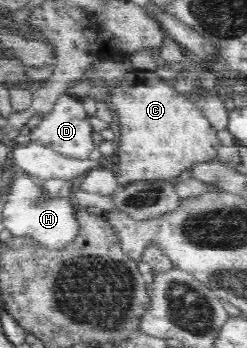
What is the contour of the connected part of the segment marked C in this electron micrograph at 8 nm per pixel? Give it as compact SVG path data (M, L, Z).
M134 69L123 76L119 86L110 88L111 104L119 119L120 133L118 136L118 154L113 166L118 177L118 184L159 179L177 181L177 176L185 172L185 168L193 168L202 162L213 161L218 156L221 141L205 115L194 103L194 97L176 93L172 89L172 81L158 77L154 71Z

